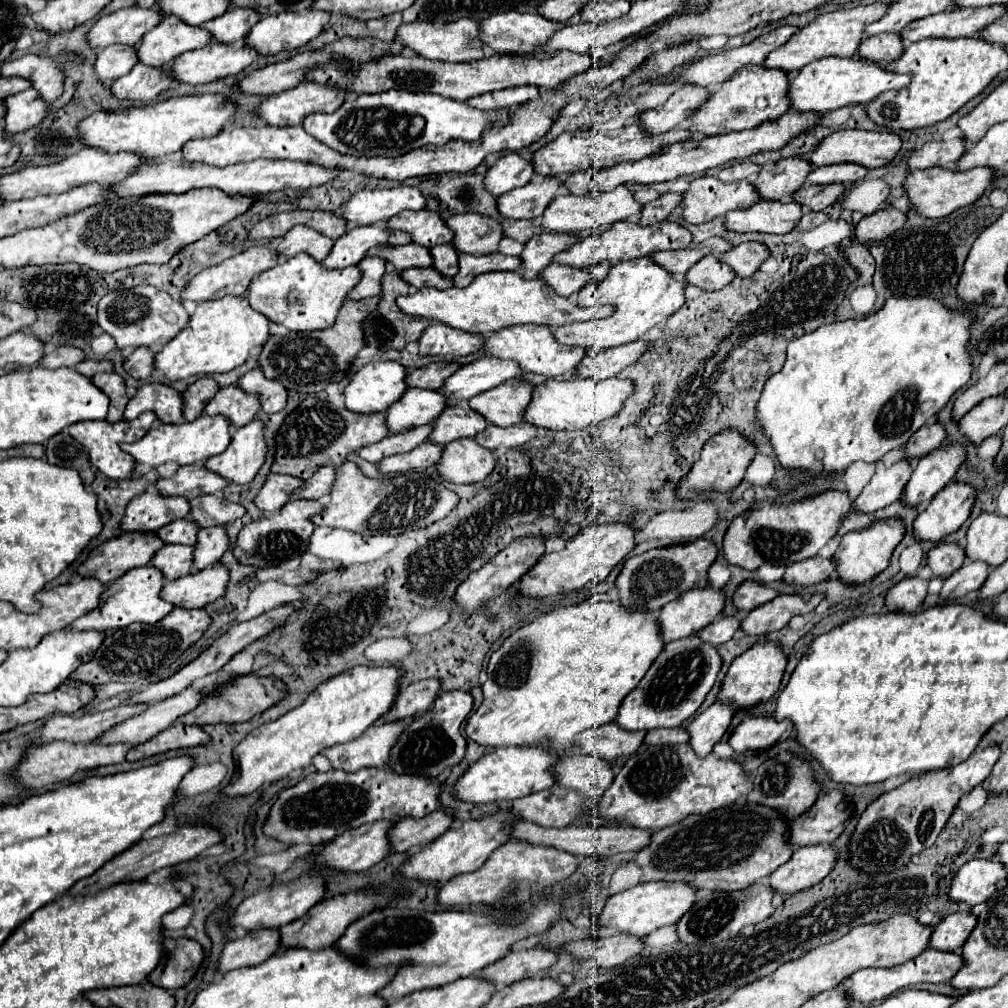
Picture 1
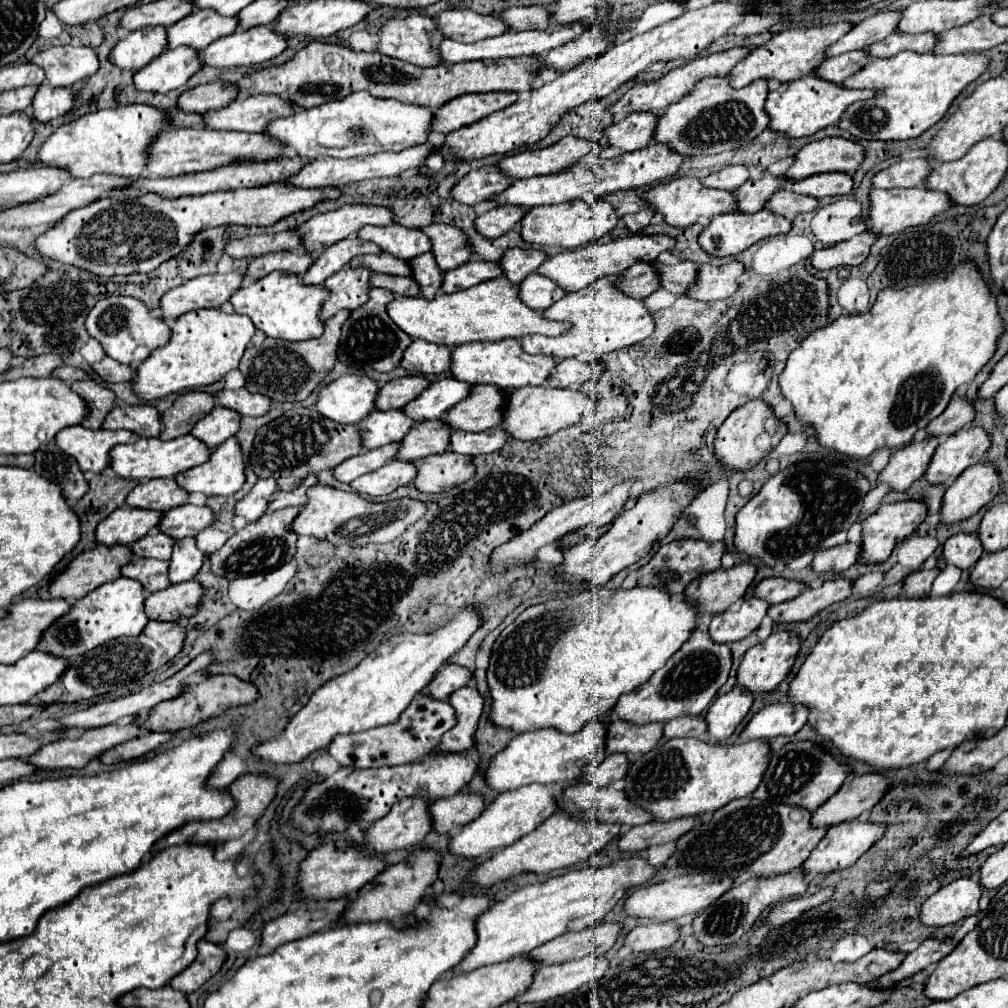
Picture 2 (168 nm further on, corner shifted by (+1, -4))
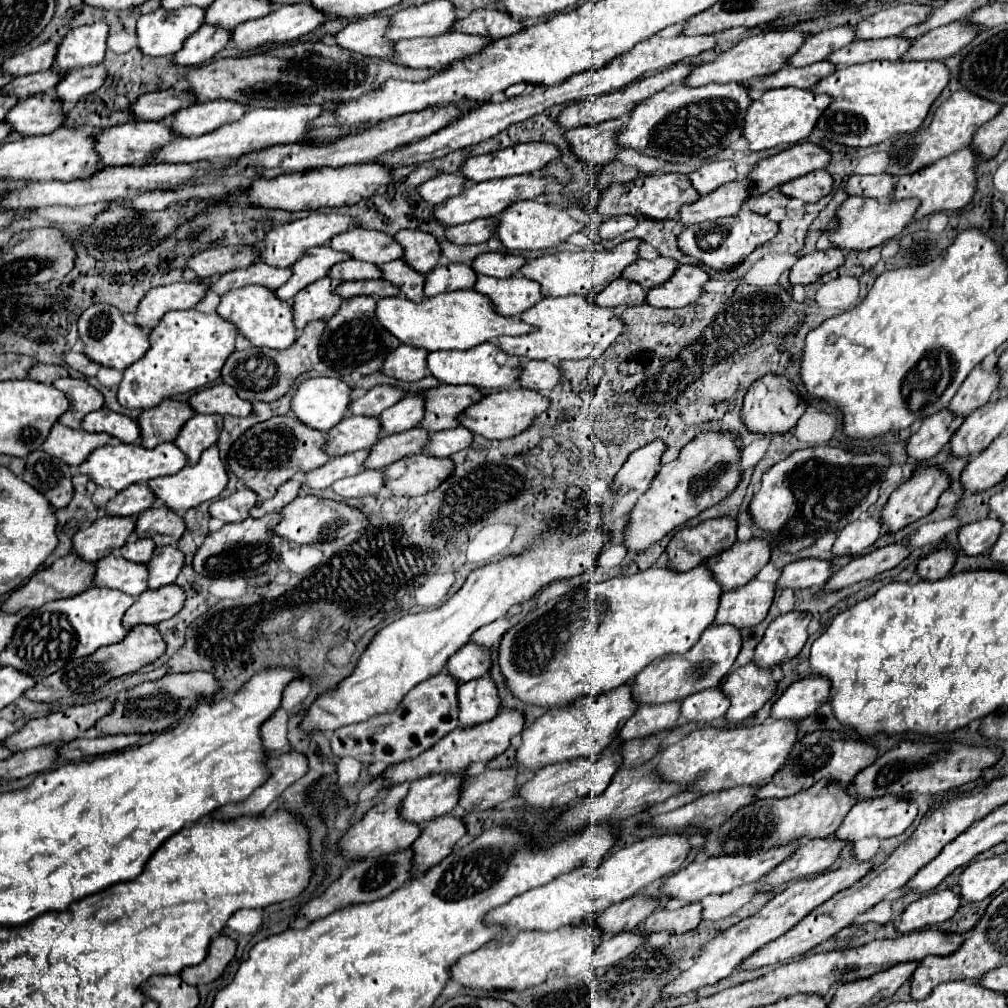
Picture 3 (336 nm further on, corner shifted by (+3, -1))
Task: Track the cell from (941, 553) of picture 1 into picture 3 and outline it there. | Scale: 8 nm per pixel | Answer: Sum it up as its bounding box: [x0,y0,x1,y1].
[959,516,1001,556]

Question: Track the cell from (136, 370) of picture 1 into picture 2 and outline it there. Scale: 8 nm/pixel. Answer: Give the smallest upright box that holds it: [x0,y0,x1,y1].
[93,357,137,383]

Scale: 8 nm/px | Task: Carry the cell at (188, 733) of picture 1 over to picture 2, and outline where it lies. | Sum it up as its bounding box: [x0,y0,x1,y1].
[99,733,173,765]

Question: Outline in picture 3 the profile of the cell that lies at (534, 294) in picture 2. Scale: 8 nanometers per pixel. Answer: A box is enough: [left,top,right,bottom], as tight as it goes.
[473,274,543,318]

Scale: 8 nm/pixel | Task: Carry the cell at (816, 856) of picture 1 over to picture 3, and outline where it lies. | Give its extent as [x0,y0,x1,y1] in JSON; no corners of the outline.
[837,796,917,842]

